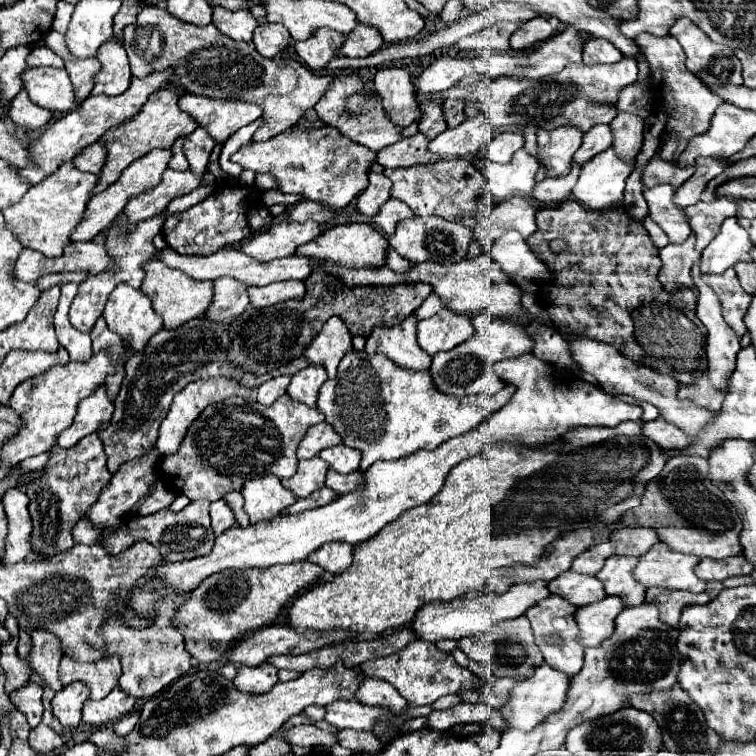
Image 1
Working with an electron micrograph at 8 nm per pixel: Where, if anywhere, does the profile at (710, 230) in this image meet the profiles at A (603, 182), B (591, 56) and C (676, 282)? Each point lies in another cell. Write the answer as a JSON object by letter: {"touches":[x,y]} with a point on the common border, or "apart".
{"A":"apart","B":"apart","C":{"touches":[695,243]}}

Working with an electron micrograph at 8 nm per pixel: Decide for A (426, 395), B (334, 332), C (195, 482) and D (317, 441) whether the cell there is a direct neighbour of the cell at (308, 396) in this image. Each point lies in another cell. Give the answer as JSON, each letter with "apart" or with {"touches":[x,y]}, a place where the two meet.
{"A":{"touches":[318,393]},"B":{"touches":[323,368]},"C":{"touches":[300,402]},"D":"apart"}

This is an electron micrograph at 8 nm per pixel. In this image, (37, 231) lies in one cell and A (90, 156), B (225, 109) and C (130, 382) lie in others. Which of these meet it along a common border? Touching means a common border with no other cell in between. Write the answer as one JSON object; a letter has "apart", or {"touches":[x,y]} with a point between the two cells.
{"A":{"touches":[82,170]},"B":"apart","C":"apart"}

